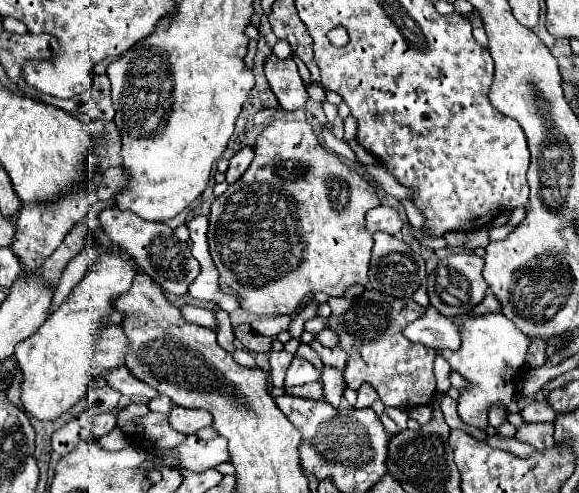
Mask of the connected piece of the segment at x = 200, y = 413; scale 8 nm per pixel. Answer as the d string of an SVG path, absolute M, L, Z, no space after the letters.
M172 407L172 411L168 413L168 421L170 425L184 433L196 433L202 427L208 427L212 423L212 415L204 409L186 409L186 407Z

